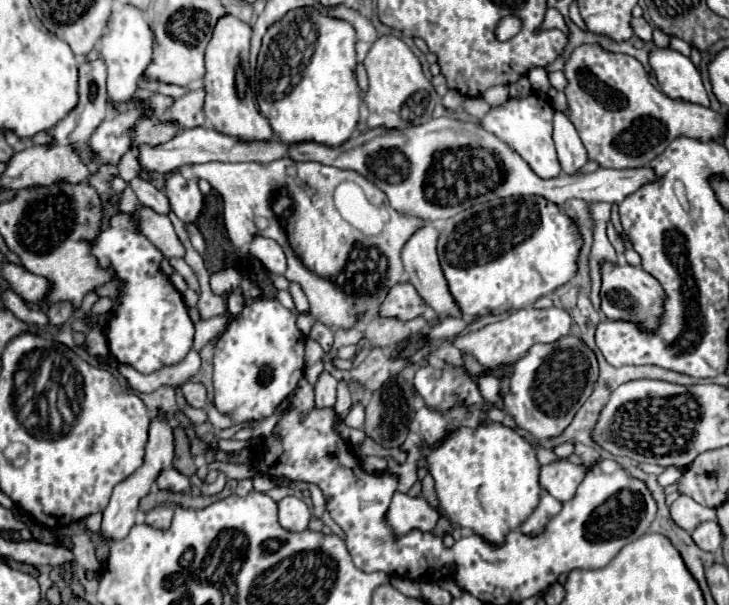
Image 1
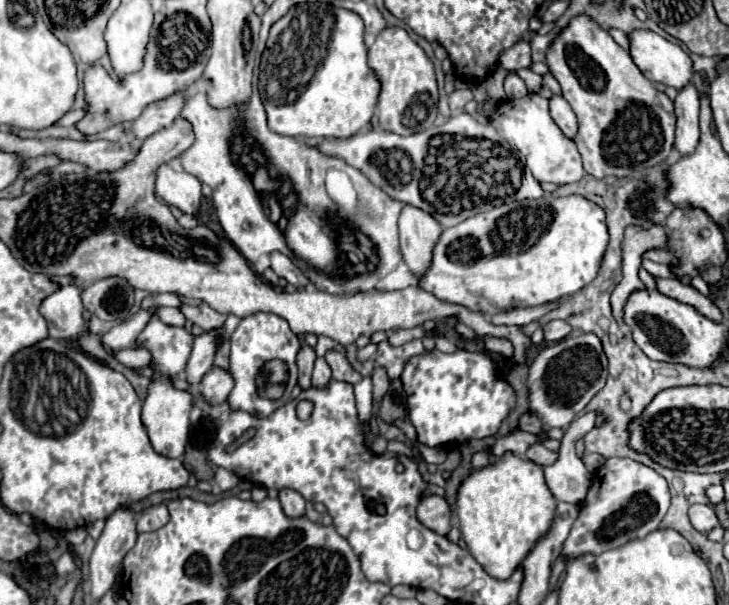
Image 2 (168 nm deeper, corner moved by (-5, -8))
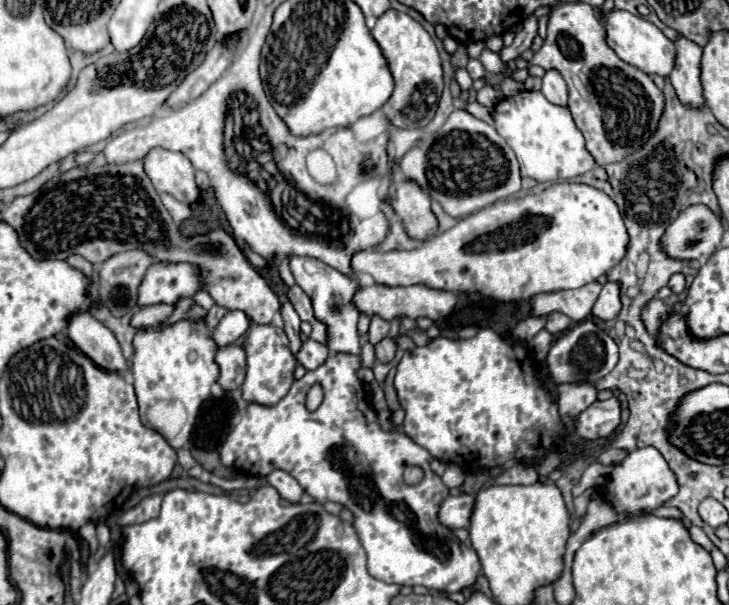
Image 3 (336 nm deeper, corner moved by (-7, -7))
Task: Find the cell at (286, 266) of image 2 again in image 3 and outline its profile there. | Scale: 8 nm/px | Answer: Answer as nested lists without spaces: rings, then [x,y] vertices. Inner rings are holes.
[[[292,256],[290,258],[290,270],[294,274],[296,284],[310,296],[314,314],[328,326],[328,348],[332,352],[348,352],[348,354],[360,354],[360,336],[356,330],[358,324],[358,310],[352,304],[352,296],[360,288],[358,282],[350,276],[344,276],[342,272],[326,266],[320,260],[314,258],[302,258]]]

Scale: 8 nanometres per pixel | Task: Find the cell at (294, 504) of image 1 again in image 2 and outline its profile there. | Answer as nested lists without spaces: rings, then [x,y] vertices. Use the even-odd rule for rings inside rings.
[[[280,489],[278,501],[288,517],[300,517],[304,515],[304,497],[294,489]]]

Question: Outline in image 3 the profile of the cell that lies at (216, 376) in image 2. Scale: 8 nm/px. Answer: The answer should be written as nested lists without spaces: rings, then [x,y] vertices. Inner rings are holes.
[[[226,346],[220,348],[216,352],[216,364],[220,368],[220,376],[218,376],[218,384],[230,392],[242,386],[244,382],[244,374],[246,374],[246,354],[242,350],[242,346]]]

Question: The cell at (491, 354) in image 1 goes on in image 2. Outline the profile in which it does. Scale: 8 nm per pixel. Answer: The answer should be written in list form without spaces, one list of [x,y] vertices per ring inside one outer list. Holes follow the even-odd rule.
[[[554,319],[554,321],[544,325],[546,343],[556,343],[556,341],[568,337],[570,333],[572,333],[572,327],[568,325],[568,321],[562,321],[562,319]]]

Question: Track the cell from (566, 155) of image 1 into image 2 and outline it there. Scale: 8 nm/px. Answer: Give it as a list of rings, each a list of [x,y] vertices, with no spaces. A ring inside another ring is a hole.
[[[552,95],[550,99],[550,115],[556,121],[556,125],[562,129],[562,133],[566,137],[574,137],[578,131],[578,123],[576,123],[576,115],[570,107],[570,103],[560,97],[560,95]]]

